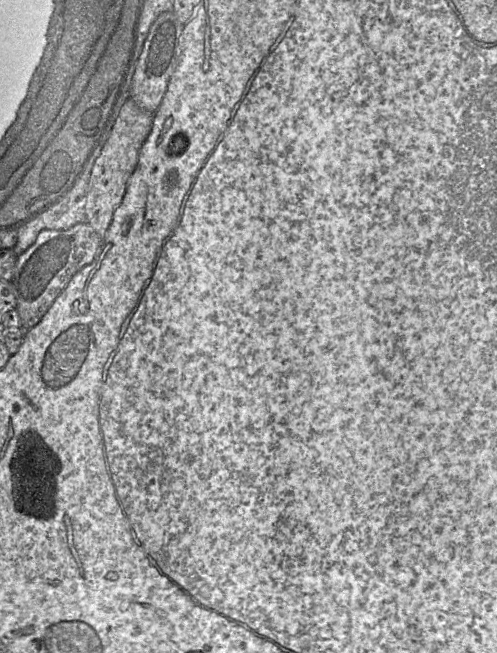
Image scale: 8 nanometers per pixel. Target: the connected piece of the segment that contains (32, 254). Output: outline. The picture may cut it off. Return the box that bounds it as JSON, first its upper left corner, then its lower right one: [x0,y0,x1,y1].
[11,222,102,330]

